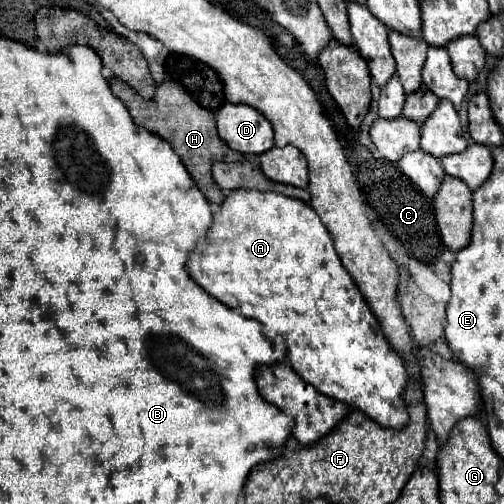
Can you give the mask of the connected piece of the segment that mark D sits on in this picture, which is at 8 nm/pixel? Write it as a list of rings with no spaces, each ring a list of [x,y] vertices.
[[[224,104],[216,116],[220,138],[240,154],[264,154],[274,148],[272,124],[252,106]]]

